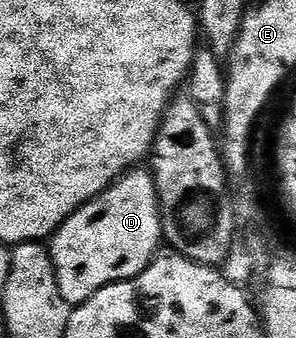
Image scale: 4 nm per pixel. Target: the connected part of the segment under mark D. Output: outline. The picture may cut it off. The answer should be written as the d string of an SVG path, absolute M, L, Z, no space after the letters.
M135 167L128 173L123 173L113 185L102 192L87 205L82 205L70 216L62 226L54 232L48 248L54 260L56 279L60 283L60 295L71 307L83 305L96 291L117 281L130 281L136 275L146 270L150 262L159 252L158 244L163 244L162 216L158 206L158 192L154 182L153 172L145 168Z

